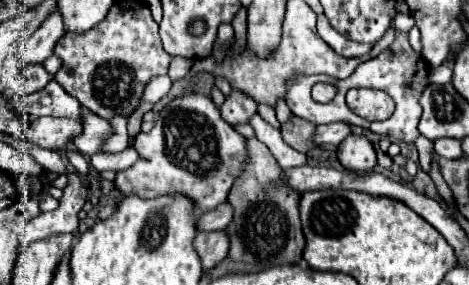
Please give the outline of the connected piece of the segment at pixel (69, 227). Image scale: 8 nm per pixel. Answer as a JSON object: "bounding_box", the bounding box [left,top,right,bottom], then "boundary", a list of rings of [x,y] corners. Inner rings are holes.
{"bounding_box":[18,173,88,249],"boundary":[[[66,173],[66,177],[68,177],[68,185],[64,187],[62,197],[58,199],[58,209],[40,213],[36,219],[32,219],[32,221],[28,221],[28,225],[24,225],[24,233],[20,233],[20,241],[18,241],[20,249],[32,241],[38,241],[38,239],[44,239],[44,237],[50,237],[56,233],[74,233],[78,229],[78,213],[88,199],[88,187],[82,183],[78,173]]]}

